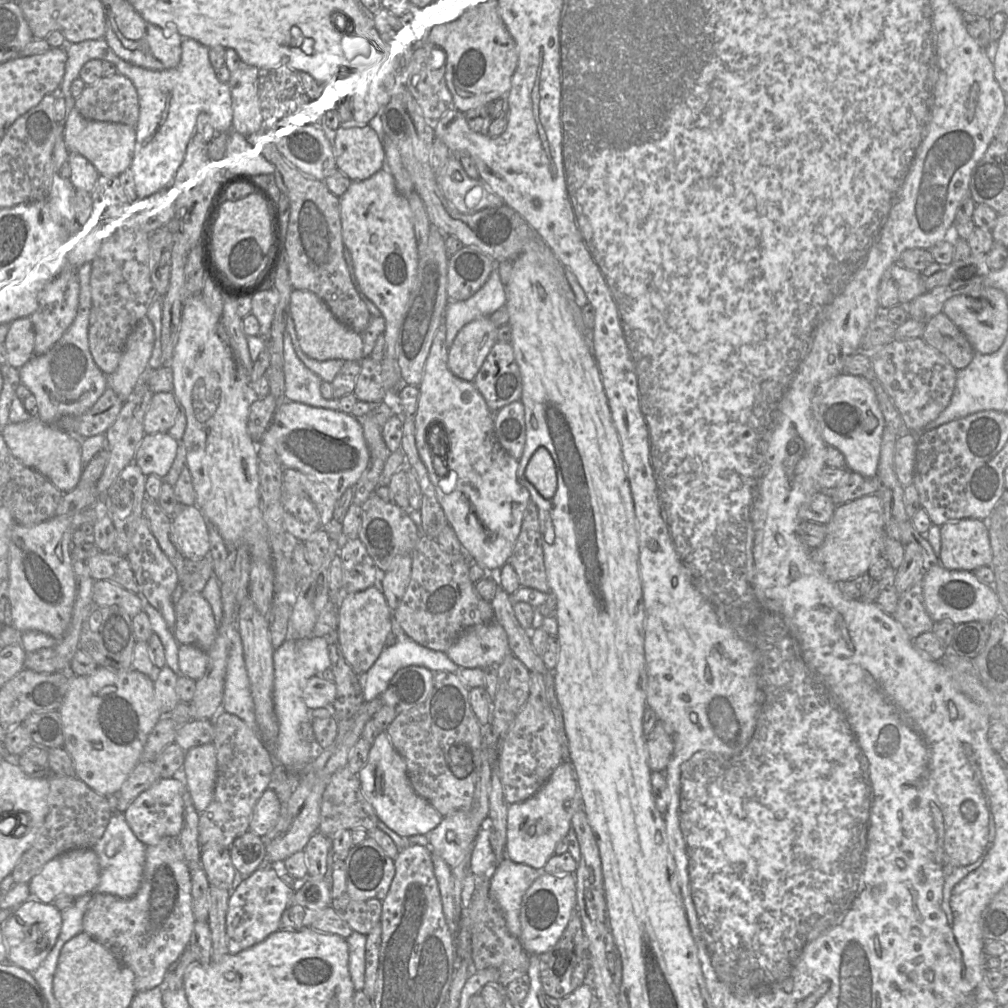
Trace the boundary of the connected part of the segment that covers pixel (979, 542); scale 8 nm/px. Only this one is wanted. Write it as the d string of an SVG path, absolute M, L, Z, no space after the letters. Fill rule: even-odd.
M951 520L942 526L940 564L949 570L972 571L991 566L992 549L985 521Z

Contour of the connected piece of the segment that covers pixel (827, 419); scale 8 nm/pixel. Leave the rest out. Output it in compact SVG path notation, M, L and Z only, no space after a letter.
M840 373L817 388L811 407L823 441L844 455L847 469L867 478L877 476L885 421L870 380Z

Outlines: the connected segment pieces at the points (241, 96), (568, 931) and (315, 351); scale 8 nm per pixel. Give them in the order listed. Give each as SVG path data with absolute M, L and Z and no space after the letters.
M253 66L230 72L232 95L232 130L243 136L263 132L259 102L259 83L262 72Z
M576 911L557 944L548 952L539 955L540 979L544 993L562 999L581 986L590 967L590 953L581 918Z
M292 289L288 309L295 325L299 345L309 358L318 361L361 361L364 358L361 334L339 322L325 302L313 292Z

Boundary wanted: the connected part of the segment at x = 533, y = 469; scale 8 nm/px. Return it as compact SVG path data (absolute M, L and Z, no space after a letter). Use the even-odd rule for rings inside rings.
M539 447L532 455L525 469L526 479L544 498L551 498L557 488L557 471L551 454L545 447Z

